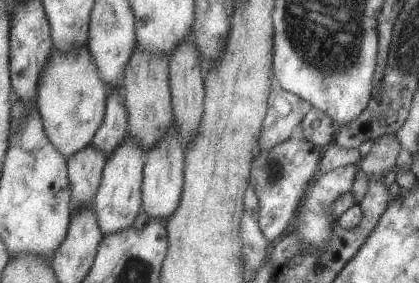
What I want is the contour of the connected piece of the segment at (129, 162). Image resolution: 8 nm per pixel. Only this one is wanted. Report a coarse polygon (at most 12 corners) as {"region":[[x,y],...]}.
{"region":[[126,136],[89,205],[102,236],[141,214],[144,150]]}

